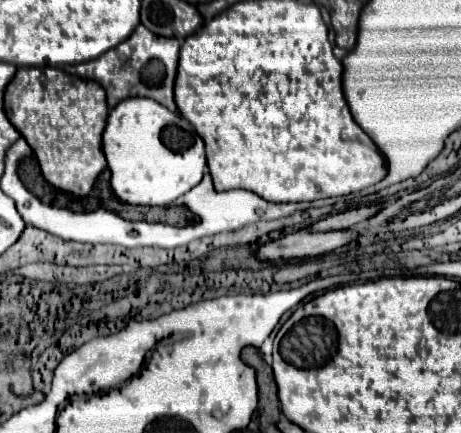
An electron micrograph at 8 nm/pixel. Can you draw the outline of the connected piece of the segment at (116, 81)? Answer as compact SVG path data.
M140 24L132 32L132 36L124 40L124 44L112 48L110 52L106 52L96 60L90 60L88 64L74 64L64 70L80 78L96 80L108 94L108 108L114 108L118 102L126 98L150 98L166 106L170 112L178 114L178 108L174 104L174 78L178 68L178 52L180 52L178 40L156 36Z

